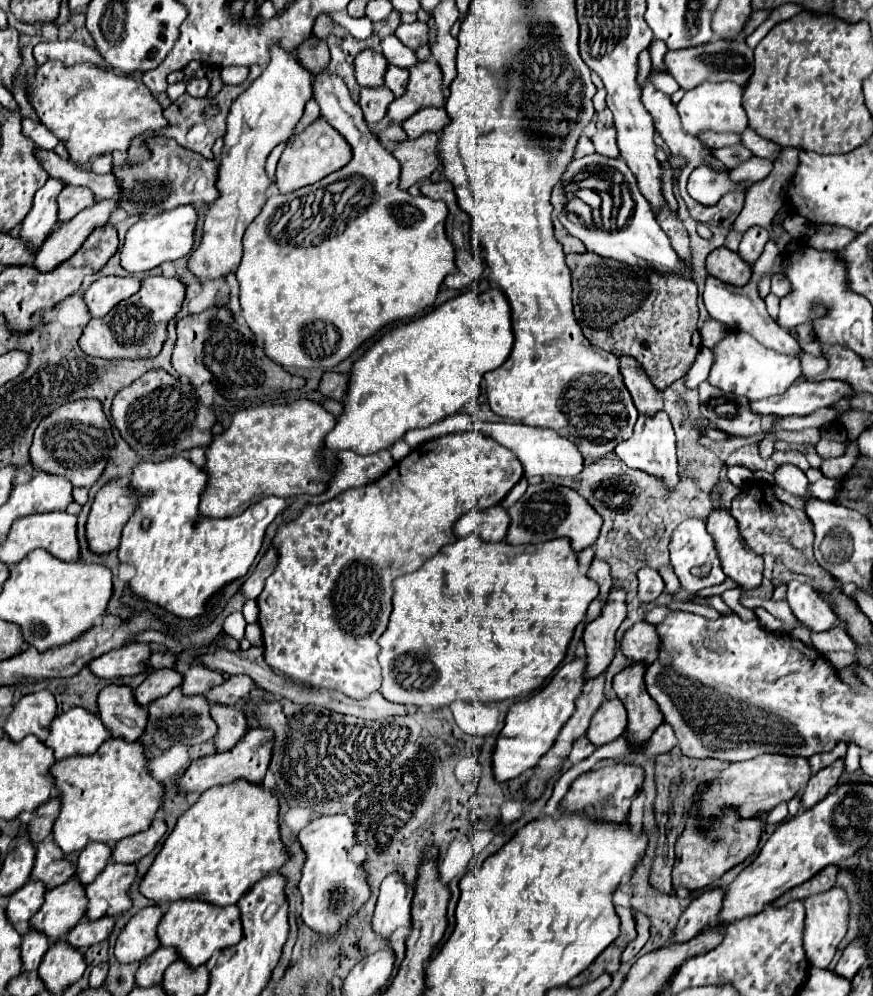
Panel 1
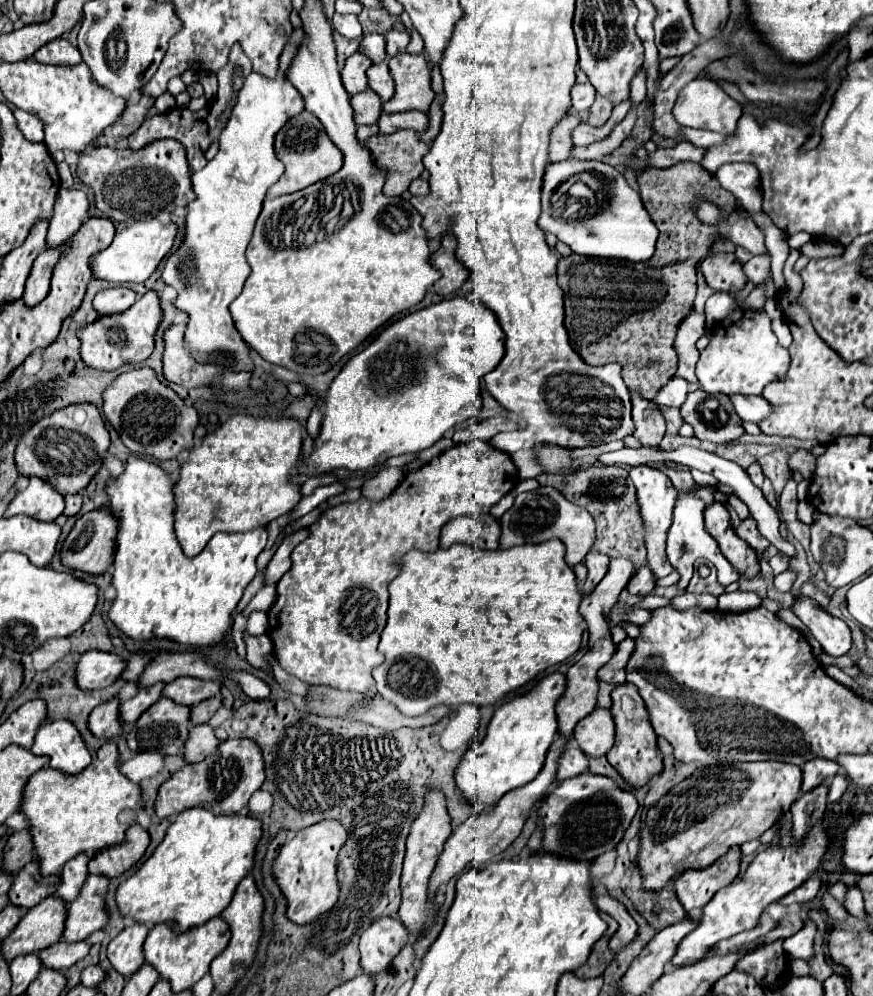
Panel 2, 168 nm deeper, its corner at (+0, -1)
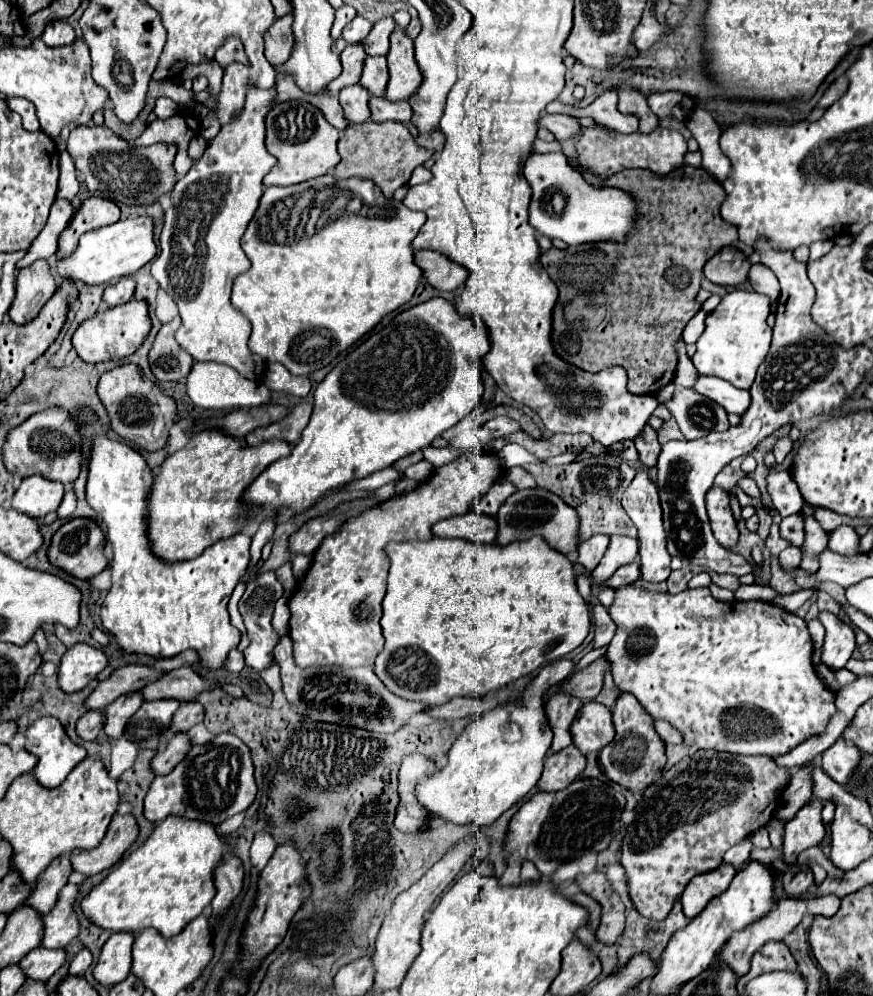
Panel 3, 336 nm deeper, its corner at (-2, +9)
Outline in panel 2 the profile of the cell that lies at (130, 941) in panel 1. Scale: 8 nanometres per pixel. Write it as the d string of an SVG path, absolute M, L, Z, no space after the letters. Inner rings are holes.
M129 925L125 927L111 943L107 949L107 957L111 961L111 965L123 975L129 977L131 973L135 973L143 963L145 957L141 957L141 945L145 943L145 937L149 935L149 927L147 925Z

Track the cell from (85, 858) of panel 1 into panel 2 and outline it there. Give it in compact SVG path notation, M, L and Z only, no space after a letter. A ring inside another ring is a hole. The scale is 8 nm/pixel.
M81 853L77 857L73 857L71 861L67 861L59 873L59 889L57 889L57 897L61 897L63 901L73 901L77 897L77 893L81 891L81 885L85 883L85 877L89 875L89 855Z

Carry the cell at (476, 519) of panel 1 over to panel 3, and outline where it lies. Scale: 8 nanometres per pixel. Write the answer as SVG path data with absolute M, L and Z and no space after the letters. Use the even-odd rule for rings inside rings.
M469 511L459 517L449 517L433 525L433 537L459 537L479 545L491 545L497 537L497 521L489 515Z

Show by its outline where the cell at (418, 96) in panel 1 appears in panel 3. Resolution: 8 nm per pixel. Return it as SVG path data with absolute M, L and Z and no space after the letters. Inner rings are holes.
M395 29L391 33L391 49L387 53L389 83L385 97L389 101L409 99L421 85L421 71L413 55L413 39L405 31Z

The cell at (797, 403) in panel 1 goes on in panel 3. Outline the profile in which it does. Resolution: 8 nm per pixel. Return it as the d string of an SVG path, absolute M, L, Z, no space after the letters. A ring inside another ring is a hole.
M699 375L693 389L699 391L699 395L719 403L727 413L735 413L735 415L743 415L751 403L749 391L737 389L719 377L705 377L705 375L701 377Z

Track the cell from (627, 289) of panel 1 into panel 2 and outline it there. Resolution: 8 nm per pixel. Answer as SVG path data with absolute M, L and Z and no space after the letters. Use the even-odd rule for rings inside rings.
M679 161L669 169L645 169L639 175L639 185L641 185L641 197L645 201L645 207L651 213L653 223L661 233L653 259L647 263L601 259L599 263L593 257L573 253L559 261L557 275L559 275L559 287L565 291L565 327L569 331L573 349L591 365L605 365L617 361L623 367L623 379L627 387L639 391L645 399L655 399L661 387L665 387L667 381L677 371L679 357L673 347L673 341L679 323L693 309L693 299L697 293L697 263L707 255L709 245L717 237L721 237L715 227L705 225L697 219L693 211L693 203L697 197L705 197L721 205L725 213L731 213L737 205L737 199L729 191L721 189L719 181L709 171L705 171L699 163L691 163L691 161Z

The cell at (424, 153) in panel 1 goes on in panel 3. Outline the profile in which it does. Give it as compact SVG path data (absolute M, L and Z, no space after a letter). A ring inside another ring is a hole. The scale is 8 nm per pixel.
M365 121L361 125L349 125L343 131L343 137L339 139L339 155L341 161L333 169L333 175L337 179L349 179L349 177L371 179L381 189L381 193L389 199L401 185L409 181L413 169L423 165L433 153L419 147L403 123Z

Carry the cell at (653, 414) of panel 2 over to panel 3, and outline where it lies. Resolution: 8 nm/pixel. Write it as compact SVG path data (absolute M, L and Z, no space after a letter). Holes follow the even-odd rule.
M645 427L645 431L635 439L635 447L639 453L639 461L643 463L643 467L651 469L657 463L661 445L657 441L657 431L653 431L651 427Z

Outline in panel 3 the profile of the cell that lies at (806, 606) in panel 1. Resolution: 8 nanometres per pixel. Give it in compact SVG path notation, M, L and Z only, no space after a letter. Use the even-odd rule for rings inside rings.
M819 613L819 621L823 623L823 627L827 631L821 661L827 667L839 671L851 659L851 653L855 649L853 629L849 625L845 625L837 615L831 615L831 613Z

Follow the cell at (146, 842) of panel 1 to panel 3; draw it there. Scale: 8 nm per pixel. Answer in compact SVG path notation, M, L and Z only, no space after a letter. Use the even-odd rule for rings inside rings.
M115 813L109 823L107 835L99 847L91 851L75 849L69 853L73 871L79 871L83 875L95 875L105 869L111 869L123 857L123 853L131 847L137 835L139 835L139 829L137 829L135 817Z

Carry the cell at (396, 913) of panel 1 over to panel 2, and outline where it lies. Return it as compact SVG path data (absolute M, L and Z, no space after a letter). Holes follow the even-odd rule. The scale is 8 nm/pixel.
M381 915L361 935L361 967L369 975L383 971L407 943L407 929L399 917Z

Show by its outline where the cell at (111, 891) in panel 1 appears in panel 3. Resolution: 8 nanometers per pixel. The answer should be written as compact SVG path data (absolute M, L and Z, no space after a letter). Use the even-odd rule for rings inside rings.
M65 885L59 891L59 899L55 907L43 917L43 941L45 949L63 949L73 941L79 933L79 921L73 911L73 899L79 891L79 885Z

